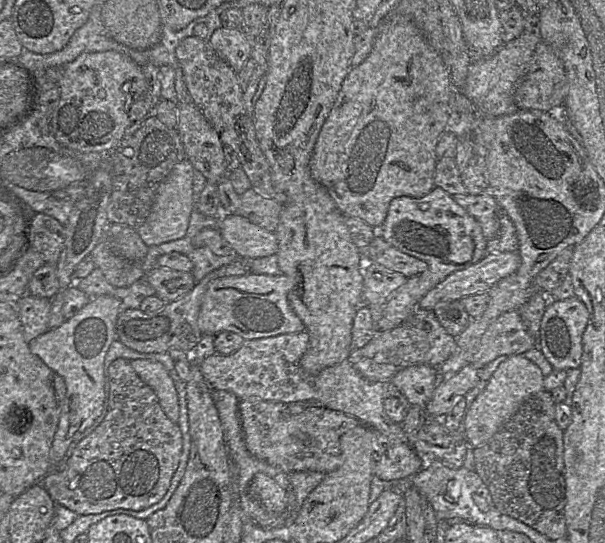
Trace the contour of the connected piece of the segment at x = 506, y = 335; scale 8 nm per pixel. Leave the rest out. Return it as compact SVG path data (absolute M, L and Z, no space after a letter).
M511 310L497 317L480 339L472 364L478 369L499 356L520 355L537 346L537 339L525 326L520 312Z

